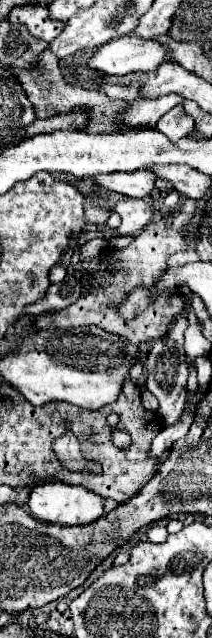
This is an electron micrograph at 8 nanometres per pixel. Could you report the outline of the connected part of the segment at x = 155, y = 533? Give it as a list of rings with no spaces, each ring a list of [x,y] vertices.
[[[154,525],[148,529],[148,539],[154,543],[164,543],[168,539],[168,531],[164,525]]]

